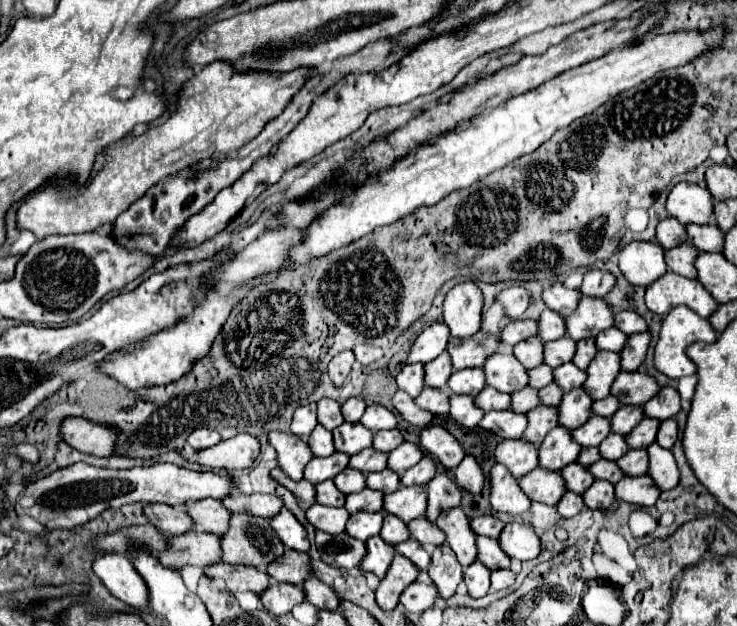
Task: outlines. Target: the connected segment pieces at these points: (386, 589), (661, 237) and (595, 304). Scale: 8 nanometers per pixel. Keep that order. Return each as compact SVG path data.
M402 554L394 556L392 566L388 570L390 572L382 578L382 582L380 582L378 590L376 590L376 602L384 610L396 608L404 588L410 586L416 580L418 572L420 572L418 566L412 560L408 560L406 556L402 556Z
M672 216L664 218L656 228L656 242L660 242L664 246L664 250L670 250L678 244L684 244L686 240L688 240L686 226Z
M584 296L576 312L572 312L566 318L566 324L568 324L568 336L574 340L582 340L582 338L596 336L604 328L612 328L614 312L604 298Z

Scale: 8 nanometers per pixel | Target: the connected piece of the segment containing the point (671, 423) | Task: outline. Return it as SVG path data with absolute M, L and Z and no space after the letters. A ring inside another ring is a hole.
M674 418L664 420L664 422L660 424L656 442L660 442L662 448L672 448L674 442L676 442L676 438L678 438L678 422L676 422Z

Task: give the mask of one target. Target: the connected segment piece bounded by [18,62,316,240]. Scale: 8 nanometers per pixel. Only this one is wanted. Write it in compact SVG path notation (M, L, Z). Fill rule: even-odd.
M212 62L204 66L192 80L188 80L180 92L178 110L168 118L162 126L150 128L144 134L136 136L132 144L120 148L106 148L106 166L90 180L88 186L68 192L64 186L48 186L46 190L32 194L20 208L18 208L18 228L30 230L36 238L46 238L52 234L80 234L80 232L94 232L100 226L112 224L132 202L142 198L146 190L164 178L174 176L180 170L190 168L196 162L202 162L212 156L228 156L238 152L240 144L246 144L268 124L272 118L280 116L284 108L292 102L292 98L302 90L316 68L294 68L290 72L262 72L262 70L242 70L238 72L232 68L232 62Z

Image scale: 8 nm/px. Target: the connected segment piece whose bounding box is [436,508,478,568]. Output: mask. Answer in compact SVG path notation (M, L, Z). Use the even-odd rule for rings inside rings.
M450 508L436 520L436 524L446 532L450 548L456 552L460 564L466 568L476 560L476 532L470 526L462 508Z

